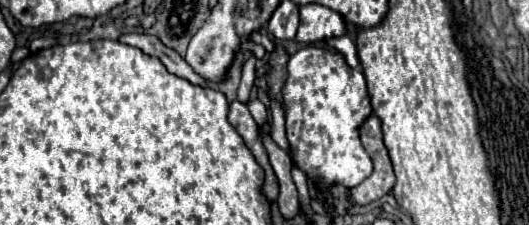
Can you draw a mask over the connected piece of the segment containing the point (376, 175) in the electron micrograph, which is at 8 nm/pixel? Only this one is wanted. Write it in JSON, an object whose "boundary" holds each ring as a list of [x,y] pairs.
{"boundary":[[[375,149],[373,151],[373,173],[357,187],[349,189],[349,201],[353,205],[369,205],[377,199],[381,199],[383,195],[391,193],[393,185],[395,185],[395,175],[393,175],[393,167],[389,161],[387,151]]]}

